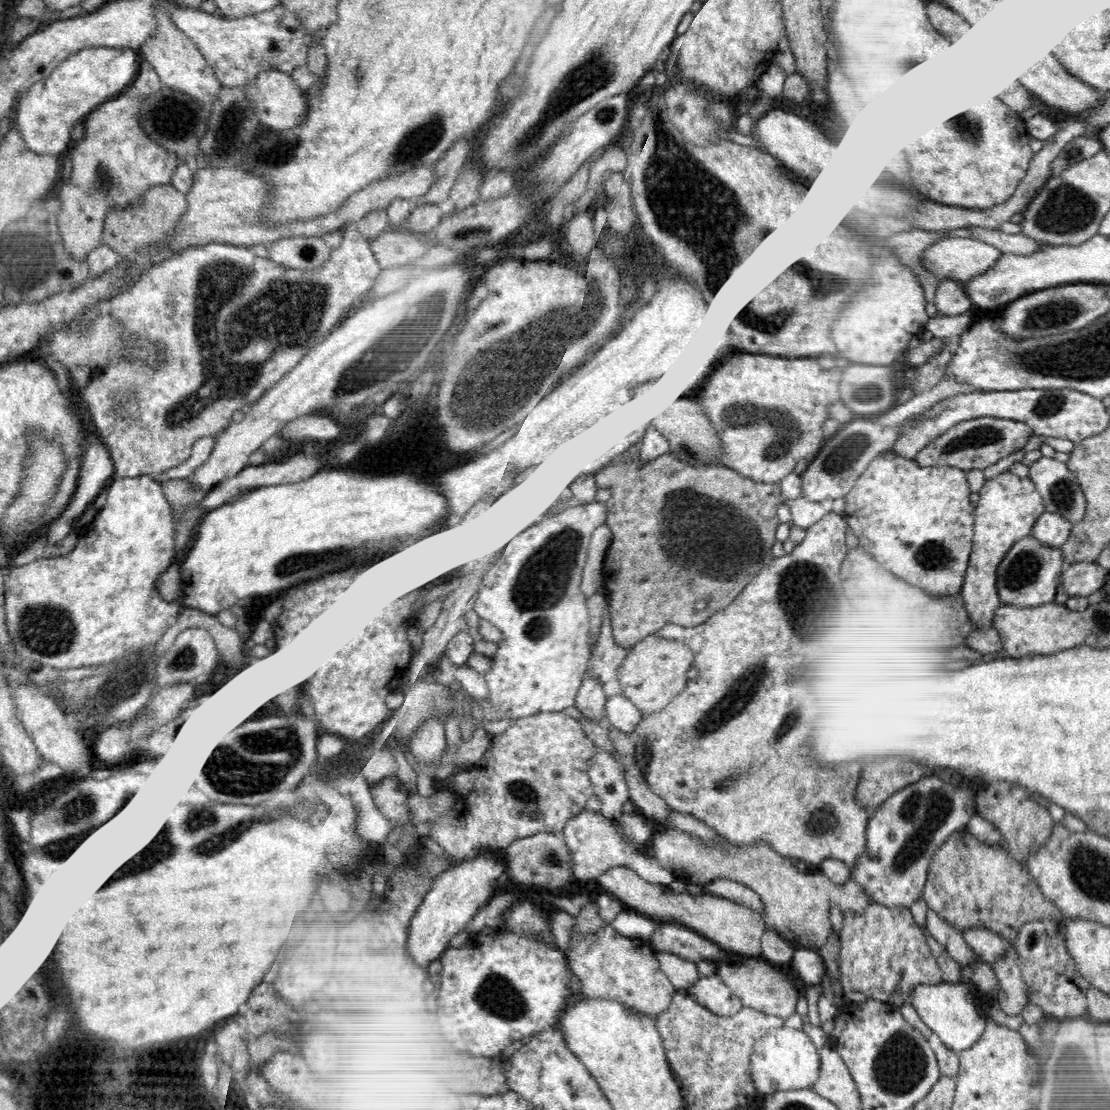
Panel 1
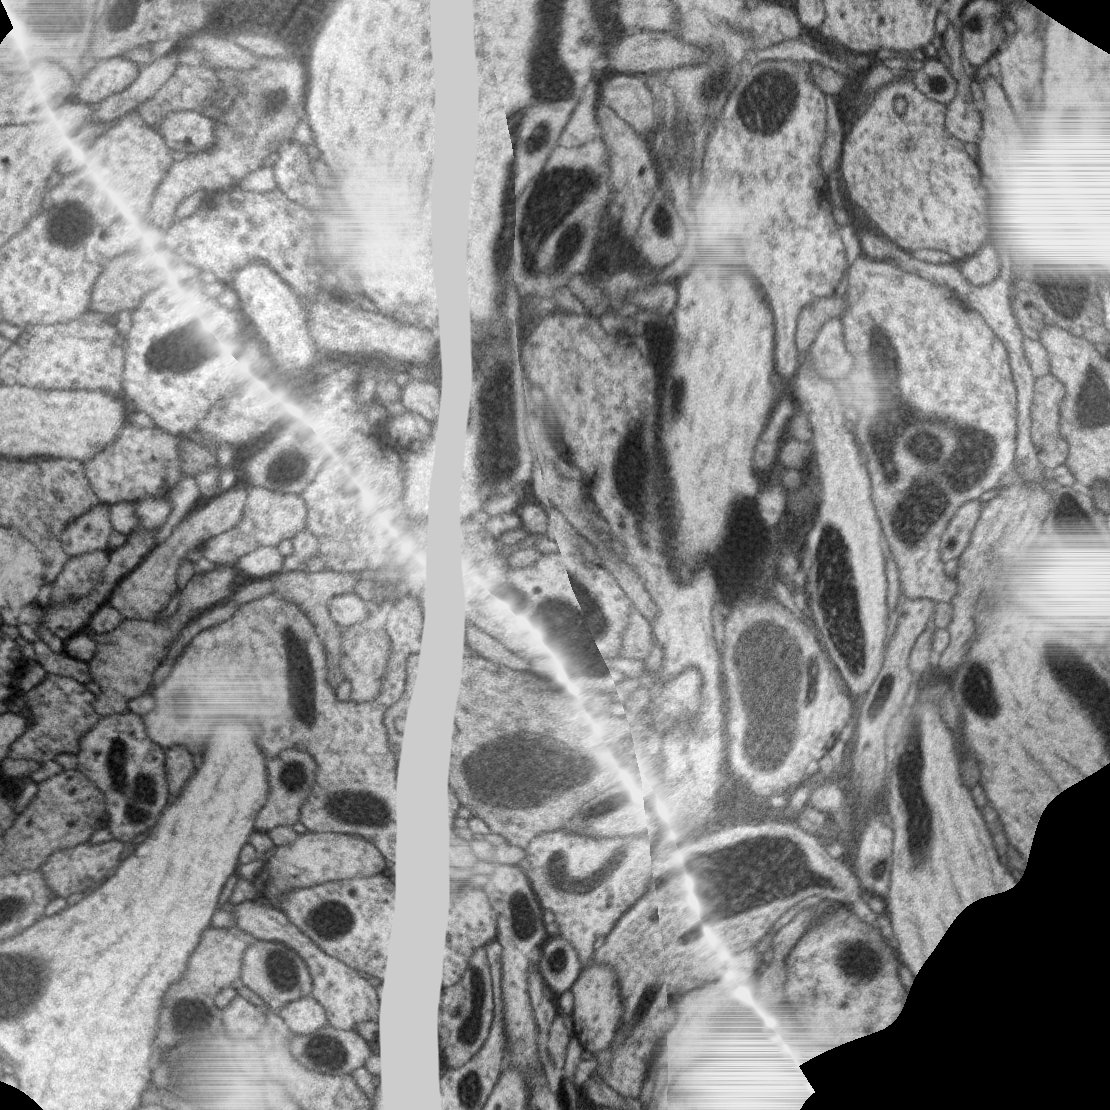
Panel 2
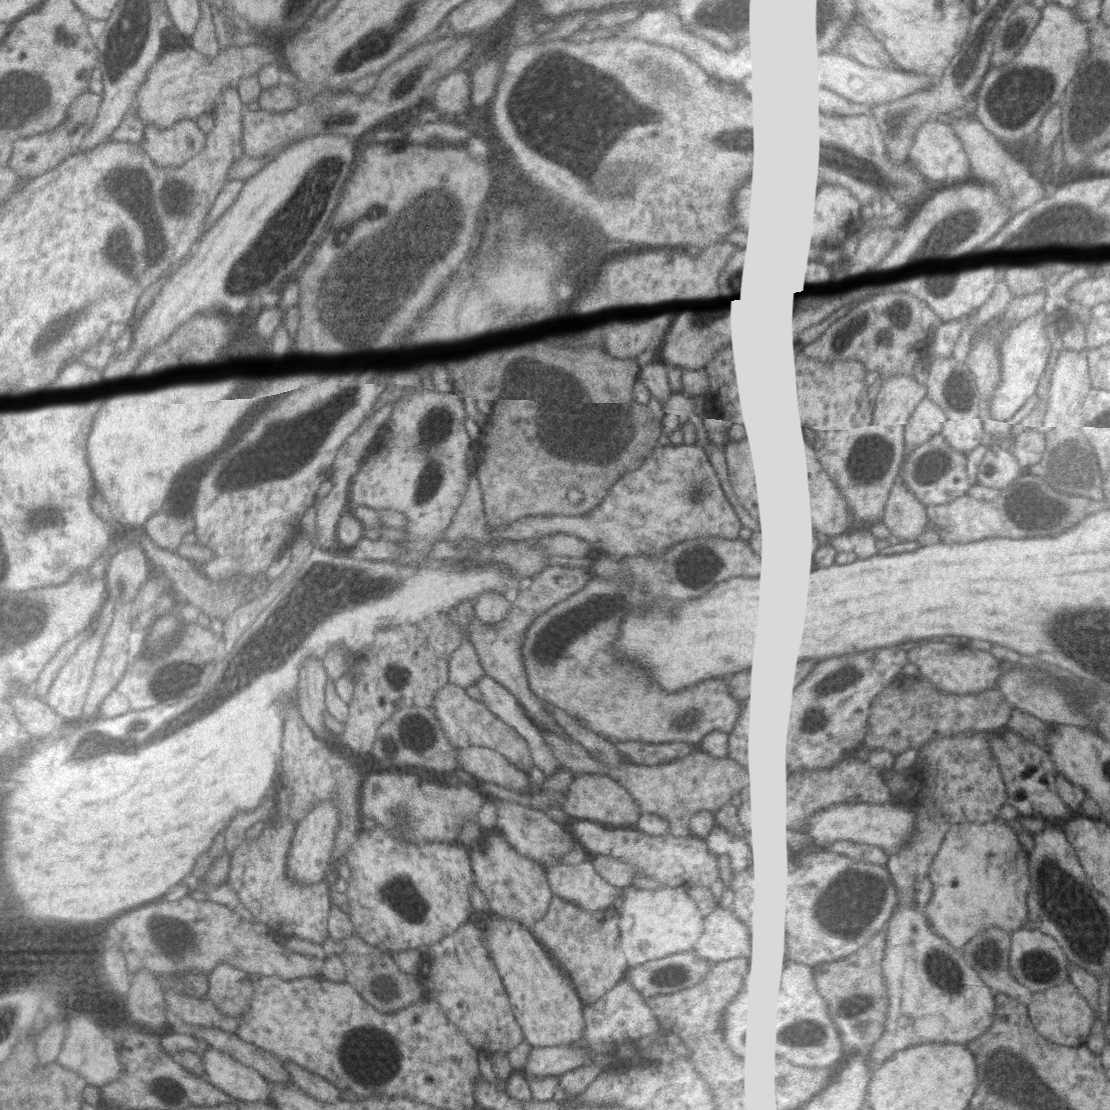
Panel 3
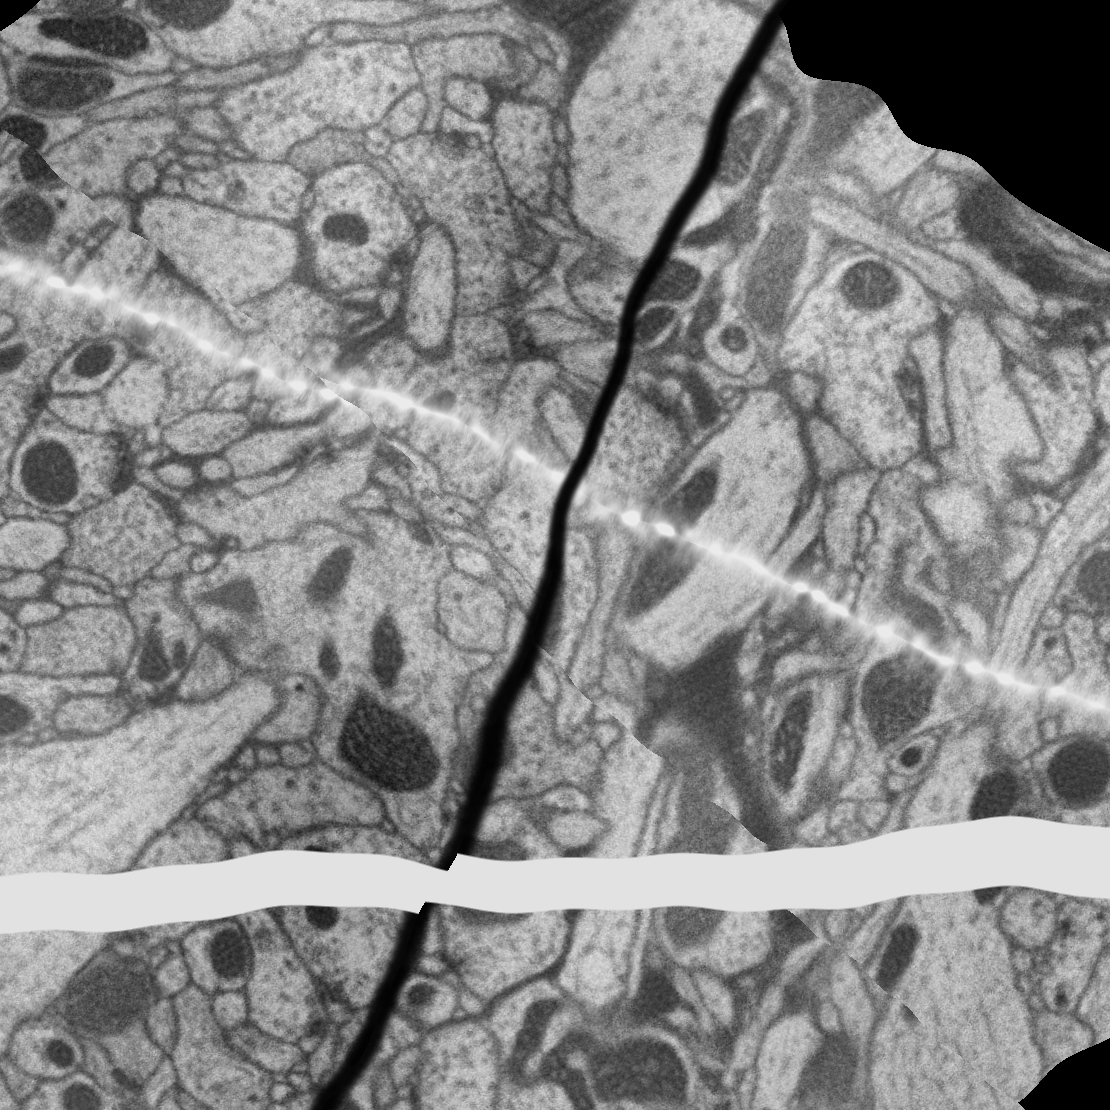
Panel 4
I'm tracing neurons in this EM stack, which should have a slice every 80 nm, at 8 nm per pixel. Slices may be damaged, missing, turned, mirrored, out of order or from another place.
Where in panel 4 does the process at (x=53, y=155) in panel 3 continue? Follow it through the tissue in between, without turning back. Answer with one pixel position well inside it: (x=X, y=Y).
(x=1048, y=660)

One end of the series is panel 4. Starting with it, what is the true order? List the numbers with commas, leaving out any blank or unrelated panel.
4, 1, 2, 3

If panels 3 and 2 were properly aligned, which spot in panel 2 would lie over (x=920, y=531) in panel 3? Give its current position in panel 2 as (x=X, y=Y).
(x=228, y=920)

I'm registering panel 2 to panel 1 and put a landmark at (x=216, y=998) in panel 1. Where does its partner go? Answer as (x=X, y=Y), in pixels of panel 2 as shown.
(x=329, y=93)

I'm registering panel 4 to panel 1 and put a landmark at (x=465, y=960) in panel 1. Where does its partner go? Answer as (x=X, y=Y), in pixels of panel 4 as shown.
(x=395, y=240)

